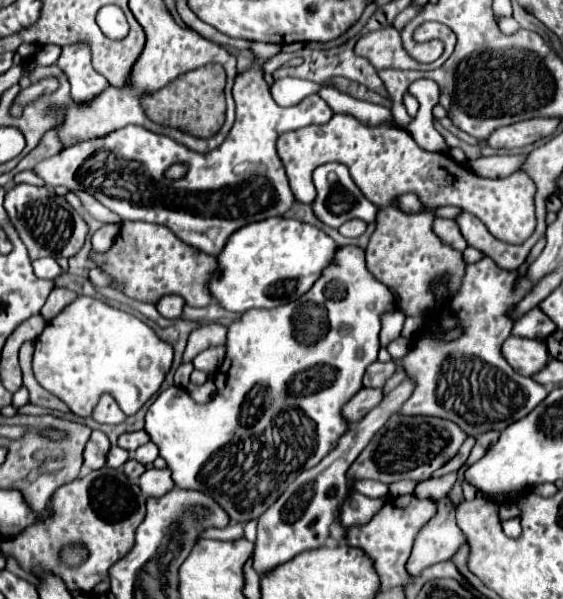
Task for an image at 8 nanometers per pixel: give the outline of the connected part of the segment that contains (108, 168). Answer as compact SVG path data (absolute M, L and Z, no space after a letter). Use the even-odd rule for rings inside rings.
M252 42L250 46L254 54L254 62L236 76L234 82L234 102L236 102L236 122L226 136L226 140L212 152L208 154L194 154L190 148L184 144L178 144L176 140L150 132L142 126L126 126L122 130L116 130L108 136L94 138L94 140L84 140L80 144L74 144L70 148L64 148L56 156L40 162L34 172L48 184L48 186L64 186L72 192L84 190L90 196L94 196L100 204L104 204L108 210L120 216L120 220L142 220L142 222L154 222L170 228L182 242L216 256L228 236L236 232L238 228L258 222L270 216L282 216L292 204L294 204L294 194L290 190L286 172L282 168L282 162L276 154L274 140L288 130L304 128L310 124L326 124L334 112L330 106L320 98L320 96L308 96L300 104L290 106L290 108L280 108L274 104L270 96L270 88L264 82L264 70L262 66L266 60L274 58L282 46L280 44L266 44L266 42ZM172 164L188 164L188 172L178 178L170 180L166 178L166 170Z

